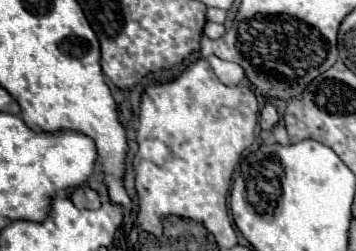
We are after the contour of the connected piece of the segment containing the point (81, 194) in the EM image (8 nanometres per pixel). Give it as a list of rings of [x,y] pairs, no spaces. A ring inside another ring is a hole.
[[[83,184],[83,186],[77,186],[71,190],[71,202],[77,206],[77,208],[101,208],[101,200],[99,200],[99,194]]]

